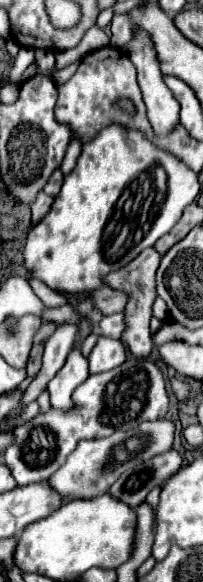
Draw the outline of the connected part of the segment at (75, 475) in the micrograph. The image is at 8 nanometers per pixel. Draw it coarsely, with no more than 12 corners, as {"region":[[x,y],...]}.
{"region":[[172,420],[82,440],[50,484],[96,498],[140,462],[168,452]]}

